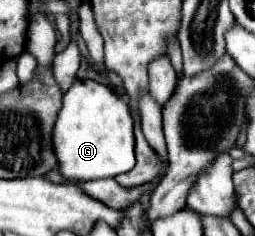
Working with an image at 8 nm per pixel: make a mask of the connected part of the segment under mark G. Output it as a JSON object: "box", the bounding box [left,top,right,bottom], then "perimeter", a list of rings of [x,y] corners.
{"box":[52,80,134,182],"perimeter":[[[76,80],[62,98],[62,110],[54,124],[52,142],[58,172],[68,182],[114,178],[134,168],[134,132],[128,106],[104,84]]]}

